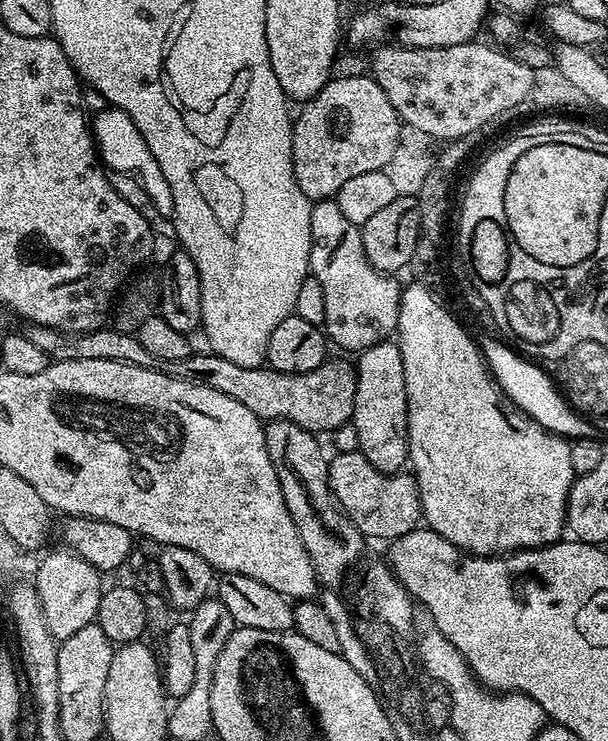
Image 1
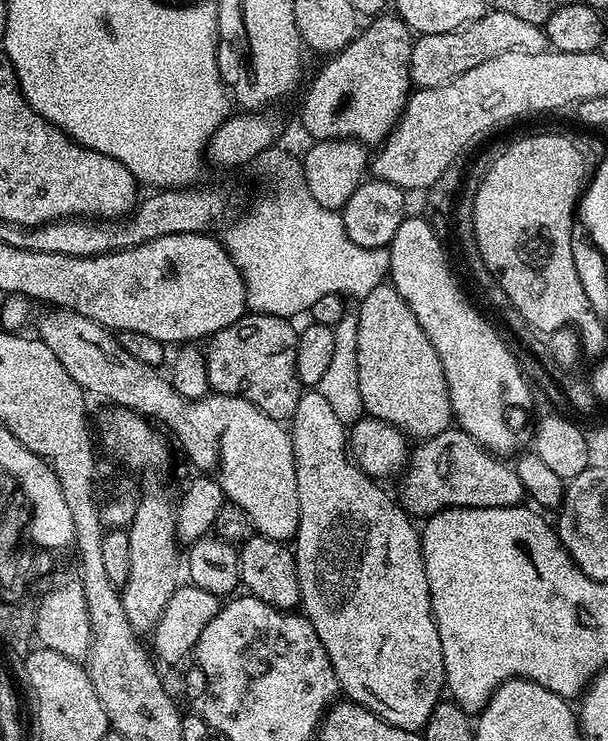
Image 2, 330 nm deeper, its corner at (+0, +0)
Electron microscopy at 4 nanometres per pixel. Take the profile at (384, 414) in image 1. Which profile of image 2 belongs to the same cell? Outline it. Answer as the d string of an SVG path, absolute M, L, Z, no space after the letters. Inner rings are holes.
M385 282L367 292L359 304L360 313L355 314L354 320L358 324L358 390L362 393L365 413L400 429L412 438L442 434L447 428L453 427L450 394L446 386L446 374L438 358L438 350L430 346L426 330L418 326L418 318L414 318L402 294L398 294L398 290L392 287L391 283Z

